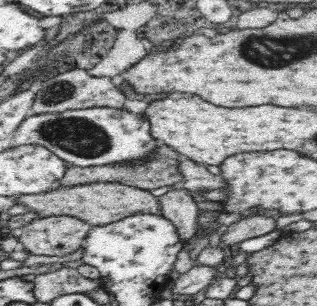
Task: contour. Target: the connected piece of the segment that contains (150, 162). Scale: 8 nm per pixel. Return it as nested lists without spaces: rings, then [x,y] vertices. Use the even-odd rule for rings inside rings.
[[[161,145],[153,150],[151,156],[141,160],[127,160],[117,164],[105,164],[93,167],[67,166],[65,174],[58,180],[58,188],[71,188],[71,186],[83,186],[83,184],[95,184],[95,182],[124,184],[125,186],[140,188],[157,193],[169,188],[171,185],[185,183],[177,168],[179,155],[169,147]]]

